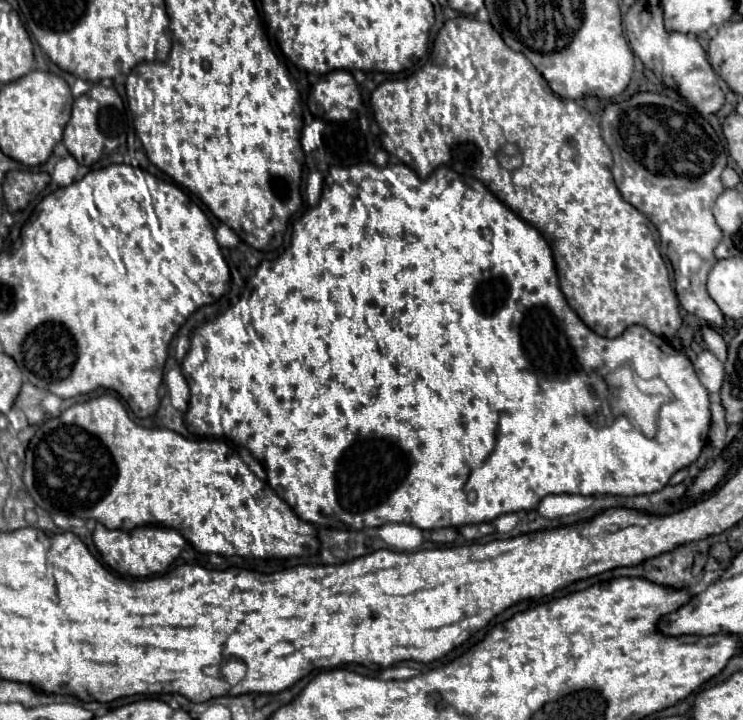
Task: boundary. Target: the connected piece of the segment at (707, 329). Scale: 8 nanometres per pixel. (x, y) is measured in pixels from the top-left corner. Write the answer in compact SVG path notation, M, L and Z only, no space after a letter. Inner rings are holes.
M702 325L700 327L700 335L706 343L706 347L720 359L726 361L726 341L722 339L722 335L712 327L712 325Z

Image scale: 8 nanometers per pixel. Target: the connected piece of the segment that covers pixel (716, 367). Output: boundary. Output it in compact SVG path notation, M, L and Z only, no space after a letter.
M702 351L694 363L696 375L700 379L700 383L710 391L710 393L718 393L721 390L724 381L723 364L710 353L710 351Z

